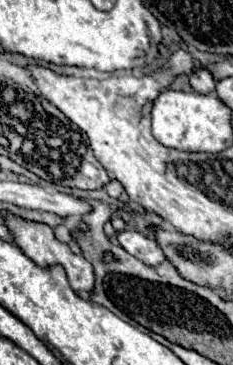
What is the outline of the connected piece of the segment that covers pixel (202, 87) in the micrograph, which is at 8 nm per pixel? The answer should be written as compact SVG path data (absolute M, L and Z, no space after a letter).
M199 69L199 71L195 71L195 75L197 75L197 77L189 77L189 81L191 81L191 85L193 85L195 91L207 93L207 91L213 91L213 89L215 89L215 81L213 81L213 77L209 75L209 71Z

